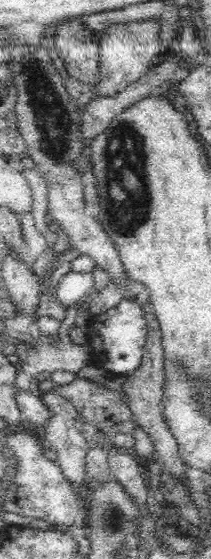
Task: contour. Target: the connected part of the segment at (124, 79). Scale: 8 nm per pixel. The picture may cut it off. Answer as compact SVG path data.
M155 21L132 23L126 27L108 27L101 38L97 38L100 49L97 82L92 85L93 93L100 97L112 97L128 89L133 81L148 71L158 40Z

